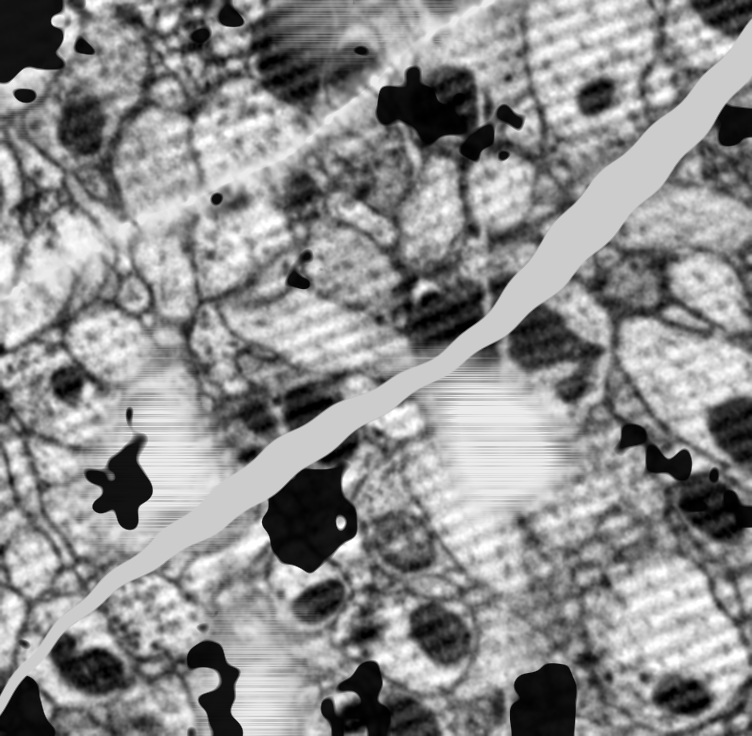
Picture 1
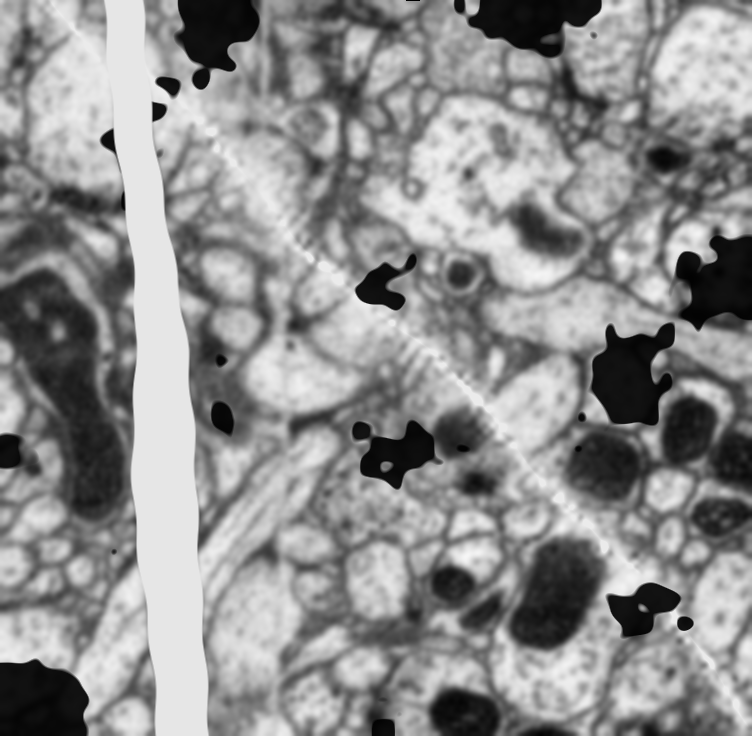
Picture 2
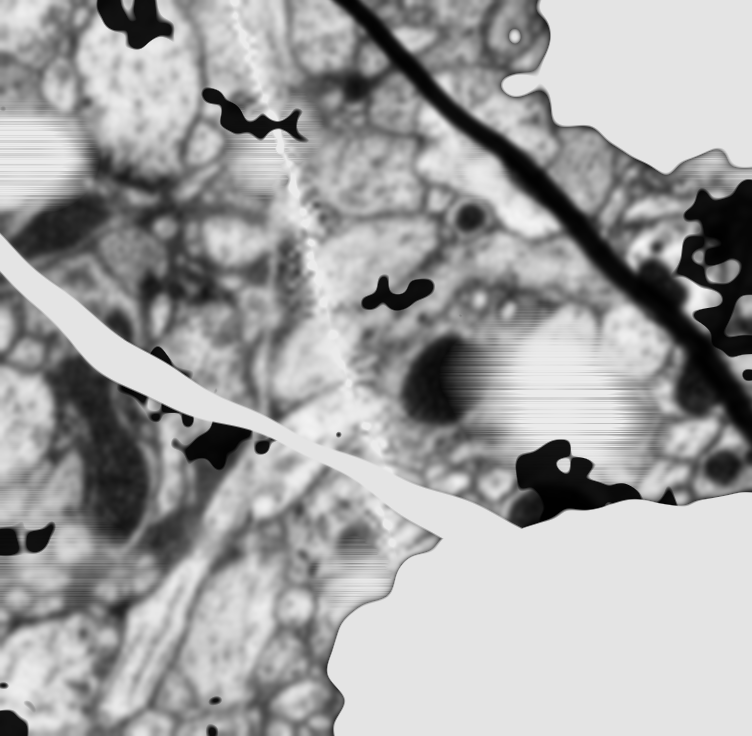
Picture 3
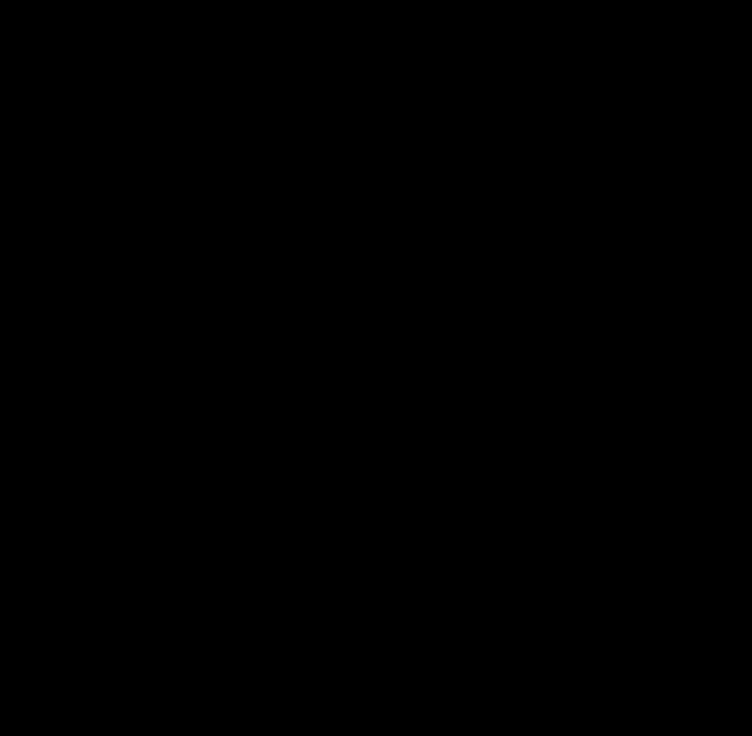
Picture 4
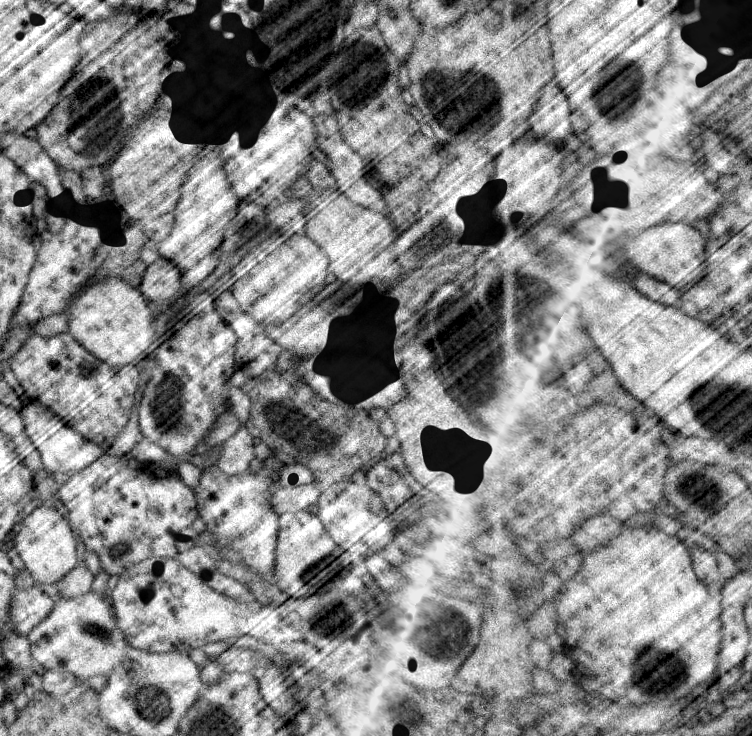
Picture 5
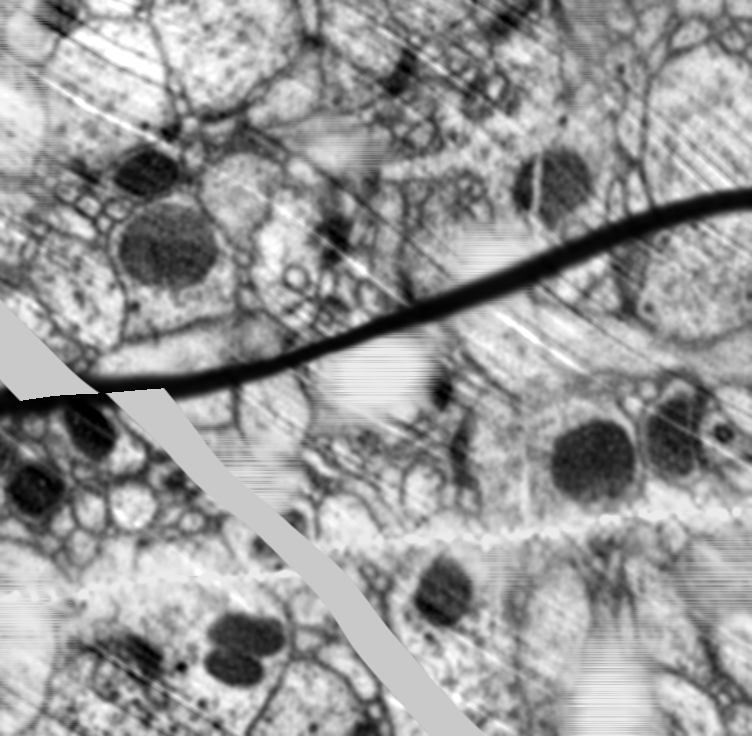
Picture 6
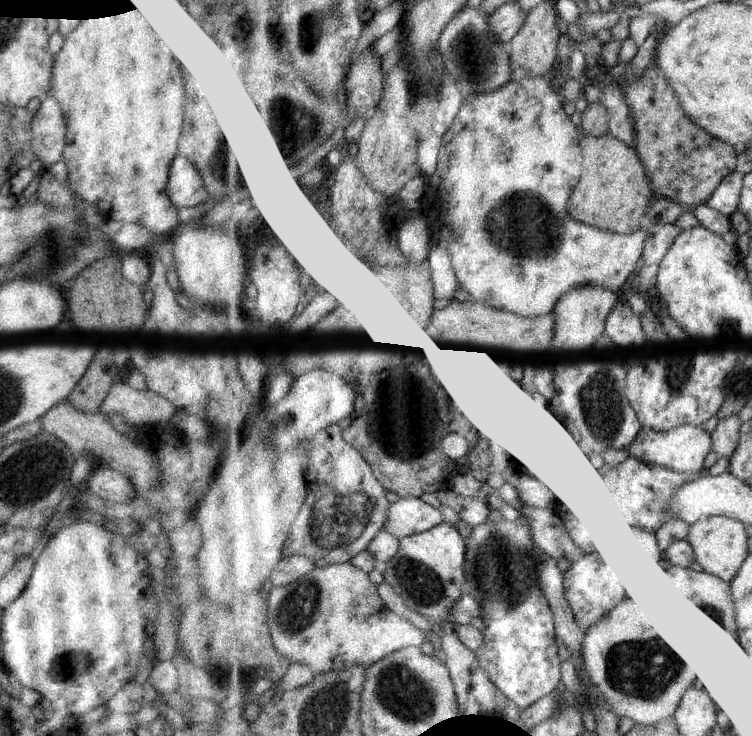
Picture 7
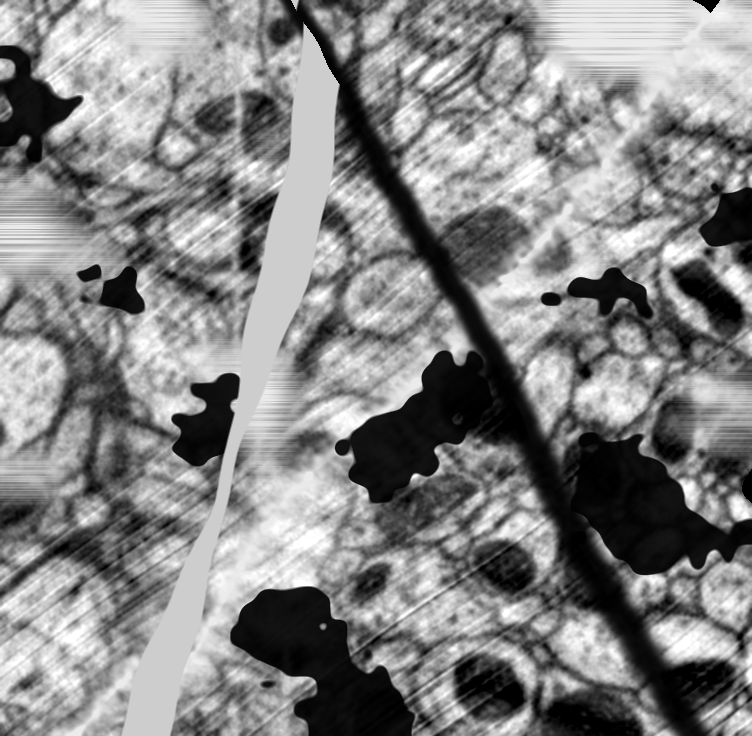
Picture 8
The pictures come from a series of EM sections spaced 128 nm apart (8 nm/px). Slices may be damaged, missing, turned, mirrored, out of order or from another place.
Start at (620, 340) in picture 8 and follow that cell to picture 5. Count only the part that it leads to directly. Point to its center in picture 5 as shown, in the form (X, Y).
(160, 281)

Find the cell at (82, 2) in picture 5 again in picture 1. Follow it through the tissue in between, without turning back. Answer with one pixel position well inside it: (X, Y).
(98, 1)

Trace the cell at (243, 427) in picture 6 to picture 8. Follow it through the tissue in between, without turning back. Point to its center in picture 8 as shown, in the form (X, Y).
(543, 399)

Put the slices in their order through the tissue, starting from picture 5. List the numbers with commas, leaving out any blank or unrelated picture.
5, 1, 7, 8, 3, 2, 6

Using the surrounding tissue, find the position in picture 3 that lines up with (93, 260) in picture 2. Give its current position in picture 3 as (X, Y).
(122, 244)

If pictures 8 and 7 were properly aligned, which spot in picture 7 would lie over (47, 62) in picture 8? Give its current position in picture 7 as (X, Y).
(54, 92)

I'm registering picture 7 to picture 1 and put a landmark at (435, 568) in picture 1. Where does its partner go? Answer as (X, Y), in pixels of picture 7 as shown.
(298, 550)

